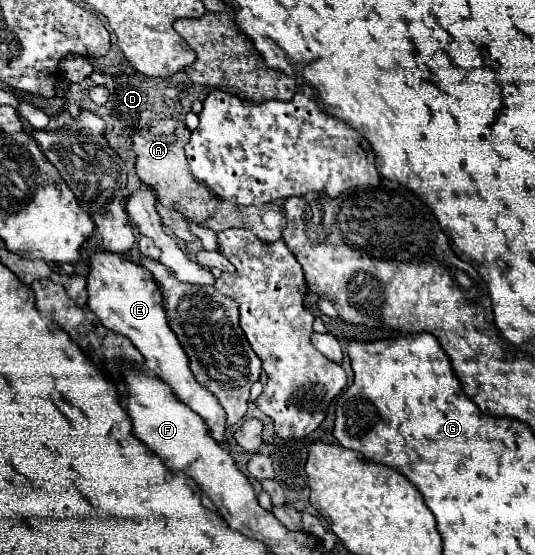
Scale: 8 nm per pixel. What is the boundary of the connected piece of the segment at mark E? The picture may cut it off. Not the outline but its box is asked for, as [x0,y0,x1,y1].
[88,252,230,446]

